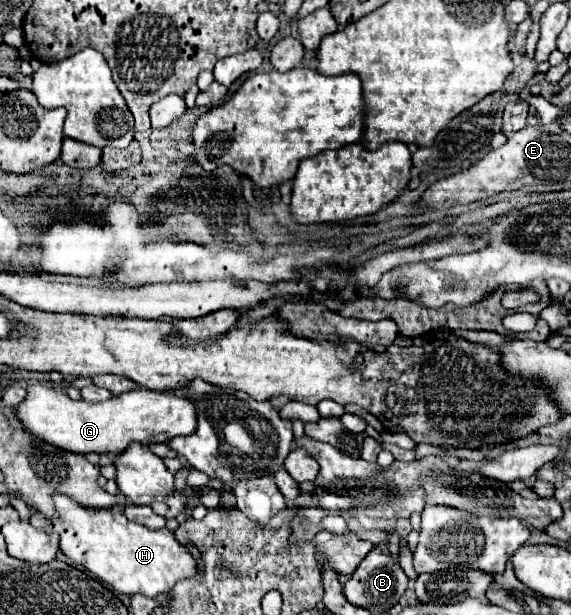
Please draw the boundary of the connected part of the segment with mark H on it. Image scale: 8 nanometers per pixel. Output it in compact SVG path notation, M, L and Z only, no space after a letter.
M66 495L54 497L60 513L56 523L42 519L44 515L32 513L30 523L46 533L60 535L60 551L72 565L82 565L92 577L106 583L112 591L124 595L148 595L158 597L174 589L174 585L186 577L194 577L194 557L176 541L174 533L164 529L148 529L140 523L128 521L118 509L86 509Z

